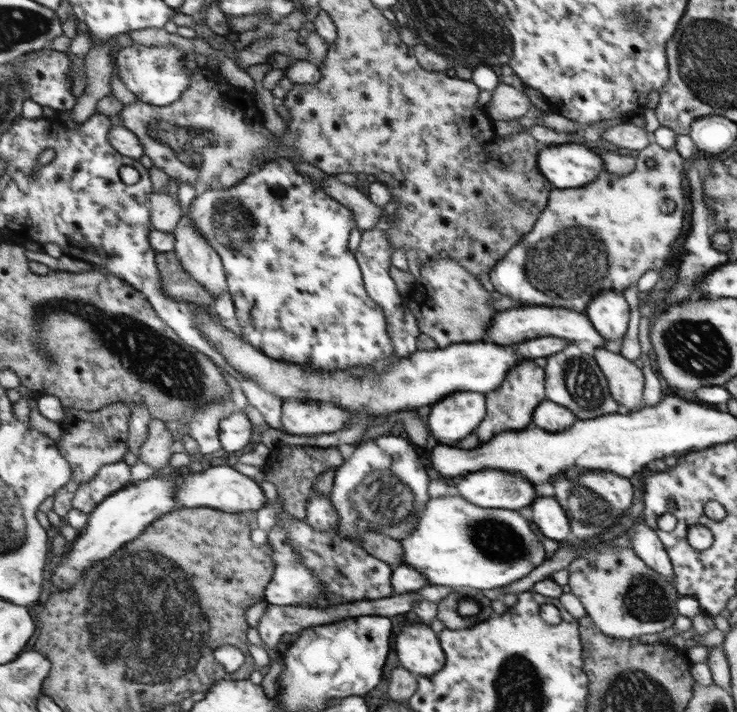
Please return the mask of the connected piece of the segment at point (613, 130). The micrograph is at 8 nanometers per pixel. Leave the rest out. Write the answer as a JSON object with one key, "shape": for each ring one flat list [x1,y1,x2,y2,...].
{"shape":[[627,120,620,125,605,129,601,138,616,145,619,149,628,149,629,151,640,152,651,144,648,131]]}

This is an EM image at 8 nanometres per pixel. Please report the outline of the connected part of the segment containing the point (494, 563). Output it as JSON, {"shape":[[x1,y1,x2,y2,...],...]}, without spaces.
{"shape":[[458,496,430,497,425,503,425,508,414,524,414,531,399,541,402,544,401,562,407,566,414,566,424,578,428,578,430,585,464,586,464,588,478,588,494,590,504,588,520,578,526,577,536,567,541,566,546,554,542,548,540,538,530,528,528,520,522,518,516,510,480,508,474,506]]}

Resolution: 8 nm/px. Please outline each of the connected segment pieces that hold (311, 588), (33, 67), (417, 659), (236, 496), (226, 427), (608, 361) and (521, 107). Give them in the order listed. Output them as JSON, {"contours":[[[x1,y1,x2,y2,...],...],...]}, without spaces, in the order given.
{"contours":[[[276,525,269,534,274,546,273,558,277,565,274,580,268,589,269,604,311,606,324,586,312,572,301,564,288,544,285,525]],[[50,47,32,54,24,66,16,66,15,78,23,78,30,98,42,107,49,106,58,112,71,111,78,99,72,94,73,84,68,82,70,58]],[[426,623,404,626,395,636,395,644,400,664,416,676,430,676,444,668,444,647,440,637]],[[229,465,211,466,205,471,184,477,184,481,180,481,180,485,178,485,175,500,178,509,207,507,230,513,258,511,268,505,268,498,266,498,264,490,260,487,260,483]],[[236,409,221,424,221,440,227,452,244,450,244,446,252,444,255,431,254,422,245,411]],[[596,347,593,357,605,374,610,394,622,406,621,411,634,412,642,408,645,379,642,369,609,348]],[[504,83,493,91,492,98,484,105,484,109,494,119,512,120,529,114,530,106,532,103,524,91]]]}

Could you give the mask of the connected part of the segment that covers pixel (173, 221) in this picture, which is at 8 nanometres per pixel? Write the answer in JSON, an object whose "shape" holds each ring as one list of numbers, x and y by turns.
{"shape":[[154,191,150,195,150,208,153,211,154,229,164,232,176,232,184,216,184,207,180,198,172,196,170,192,158,193]]}

